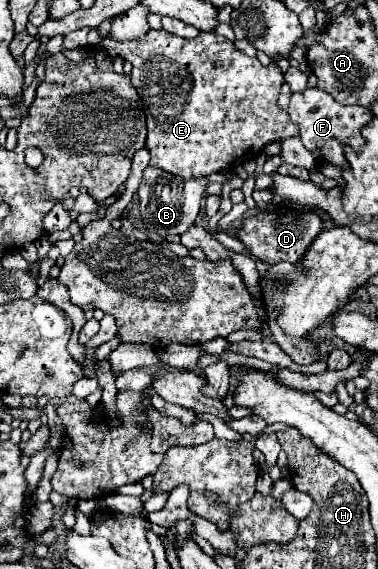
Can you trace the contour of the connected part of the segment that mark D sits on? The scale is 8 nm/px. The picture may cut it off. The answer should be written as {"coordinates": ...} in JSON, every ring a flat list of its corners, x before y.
{"coordinates":[[274,204,254,216,242,218,236,238,244,244,244,248,248,252,252,252,254,258,258,258,266,264,290,262,290,264,302,266,302,258,306,256,310,242,322,232,322,228,324,228,324,224,316,210,298,210,296,206]]}

